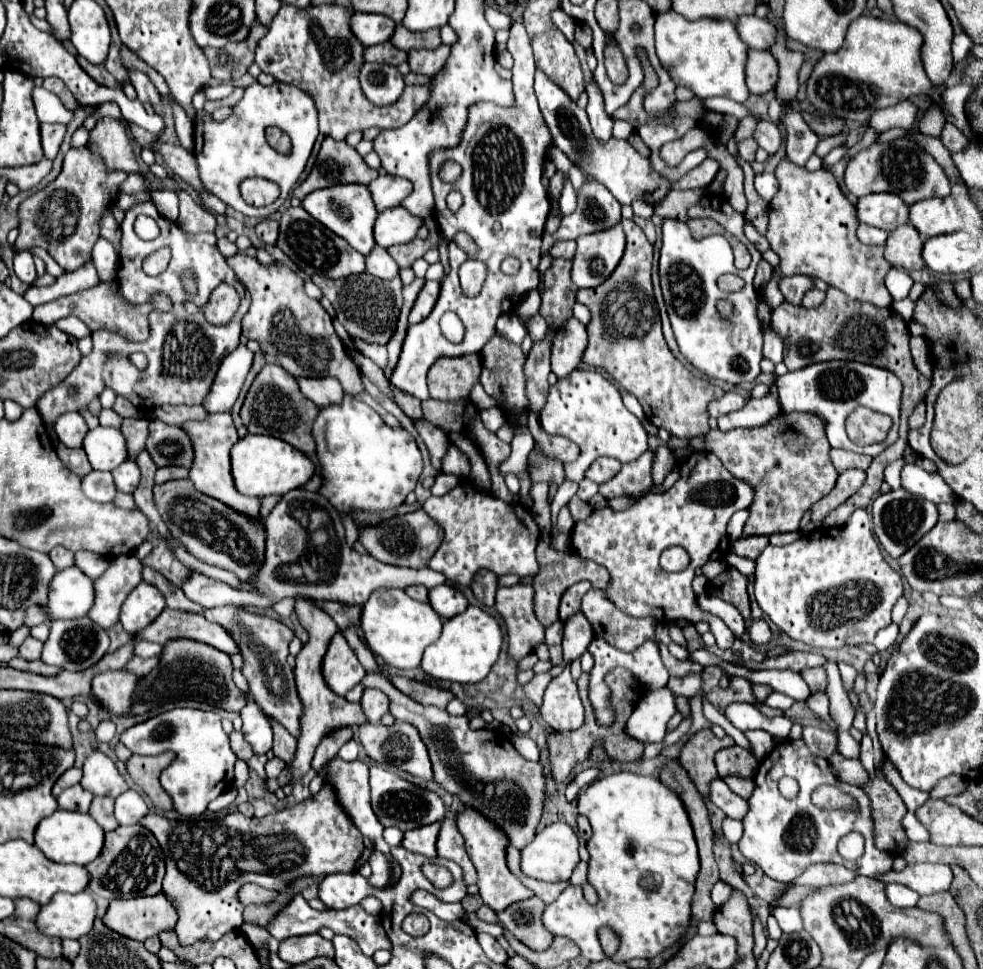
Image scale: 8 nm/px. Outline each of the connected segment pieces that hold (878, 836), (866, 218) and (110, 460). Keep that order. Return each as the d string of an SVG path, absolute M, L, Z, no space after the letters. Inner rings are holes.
M876 769L874 779L870 779L862 789L872 799L876 846L883 851L900 853L906 847L908 837L904 835L904 829L900 825L906 807L898 791L884 779L882 769Z
M872 193L860 197L858 219L866 225L892 231L908 223L908 205L896 193Z
M98 425L96 429L90 429L84 437L82 449L86 451L88 461L96 471L114 471L128 459L126 439L114 427Z

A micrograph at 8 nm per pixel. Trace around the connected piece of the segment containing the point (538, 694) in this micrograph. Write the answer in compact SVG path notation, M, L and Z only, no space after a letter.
M538 673L538 675L534 675L534 679L524 685L526 697L540 707L540 705L542 705L544 691L546 691L546 687L548 687L550 681L552 681L552 675L550 675L550 673Z

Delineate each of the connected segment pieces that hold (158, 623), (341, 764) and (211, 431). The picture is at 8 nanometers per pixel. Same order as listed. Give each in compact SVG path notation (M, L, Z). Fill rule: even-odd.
M164 609L154 623L150 623L142 633L136 635L138 639L148 639L154 643L164 645L168 639L188 637L202 643L208 643L224 653L240 653L232 635L218 623L210 623L204 615L178 611L178 609Z
M336 757L336 759L332 759L332 763L330 763L328 775L326 775L326 783L332 783L332 787L336 787L336 795L338 795L338 799L340 799L340 805L348 811L348 815L352 817L352 823L356 823L356 827L360 829L360 833L366 835L366 837L372 841L374 849L376 849L376 851L382 851L391 862L392 869L390 885L394 885L401 876L401 868L398 862L392 857L388 843L386 843L384 837L382 837L382 831L384 831L382 823L378 821L378 817L374 815L374 811L372 811L372 807L370 807L368 765L362 763L362 761L358 761L358 759L356 759L356 761L344 761L344 759Z
M210 413L208 419L204 419L202 423L190 421L184 425L184 429L188 431L192 445L194 445L194 463L190 469L190 481L196 485L196 489L208 497L218 499L220 503L228 505L230 509L234 509L236 513L250 517L250 519L262 519L260 517L260 499L258 497L248 497L242 495L236 487L234 487L234 479L232 479L232 469L230 469L230 449L232 445L240 439L232 421L230 413Z

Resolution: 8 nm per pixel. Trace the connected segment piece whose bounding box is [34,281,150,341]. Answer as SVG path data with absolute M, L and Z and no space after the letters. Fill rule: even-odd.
M110 281L110 283L100 283L92 289L86 289L86 291L80 291L80 293L60 297L50 303L39 305L34 308L34 321L42 323L42 325L54 325L54 321L74 315L74 317L82 319L92 331L106 327L106 329L120 333L122 337L128 337L130 341L144 341L148 337L148 321L146 321L148 313L150 311L146 305L124 303L116 281Z

